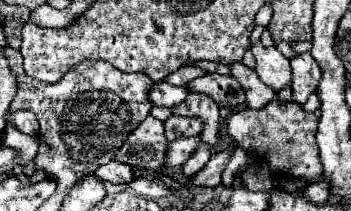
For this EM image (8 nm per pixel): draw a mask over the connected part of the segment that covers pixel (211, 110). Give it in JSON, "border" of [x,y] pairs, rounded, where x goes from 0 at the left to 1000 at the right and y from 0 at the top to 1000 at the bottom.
{"border":[[[544,436],[527,474],[521,502],[499,502],[493,540],[510,550],[567,550],[584,569],[584,607],[573,626],[578,664],[595,692],[618,682],[618,578],[624,578],[624,502],[613,474],[601,474],[590,445],[573,436]]]}

